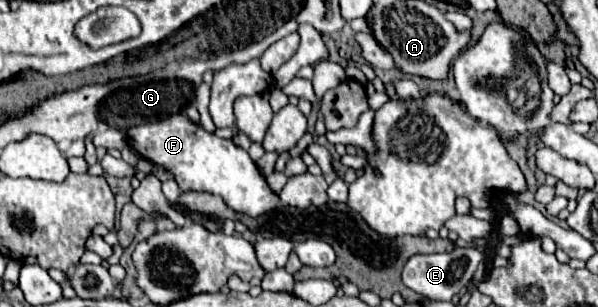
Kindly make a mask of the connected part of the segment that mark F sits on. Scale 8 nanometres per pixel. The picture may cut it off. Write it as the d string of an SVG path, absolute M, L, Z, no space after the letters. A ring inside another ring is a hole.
M185 113L171 115L157 123L131 127L127 131L127 141L141 157L171 169L181 191L217 193L227 207L249 215L251 219L257 219L281 205L279 195L267 185L247 151L235 147L231 139L221 139L215 133L207 133L201 125L191 123Z

